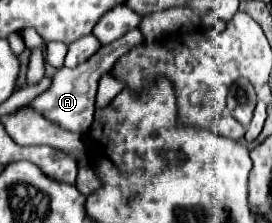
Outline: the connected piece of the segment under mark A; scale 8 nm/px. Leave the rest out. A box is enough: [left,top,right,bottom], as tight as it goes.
[30,27,144,133]

